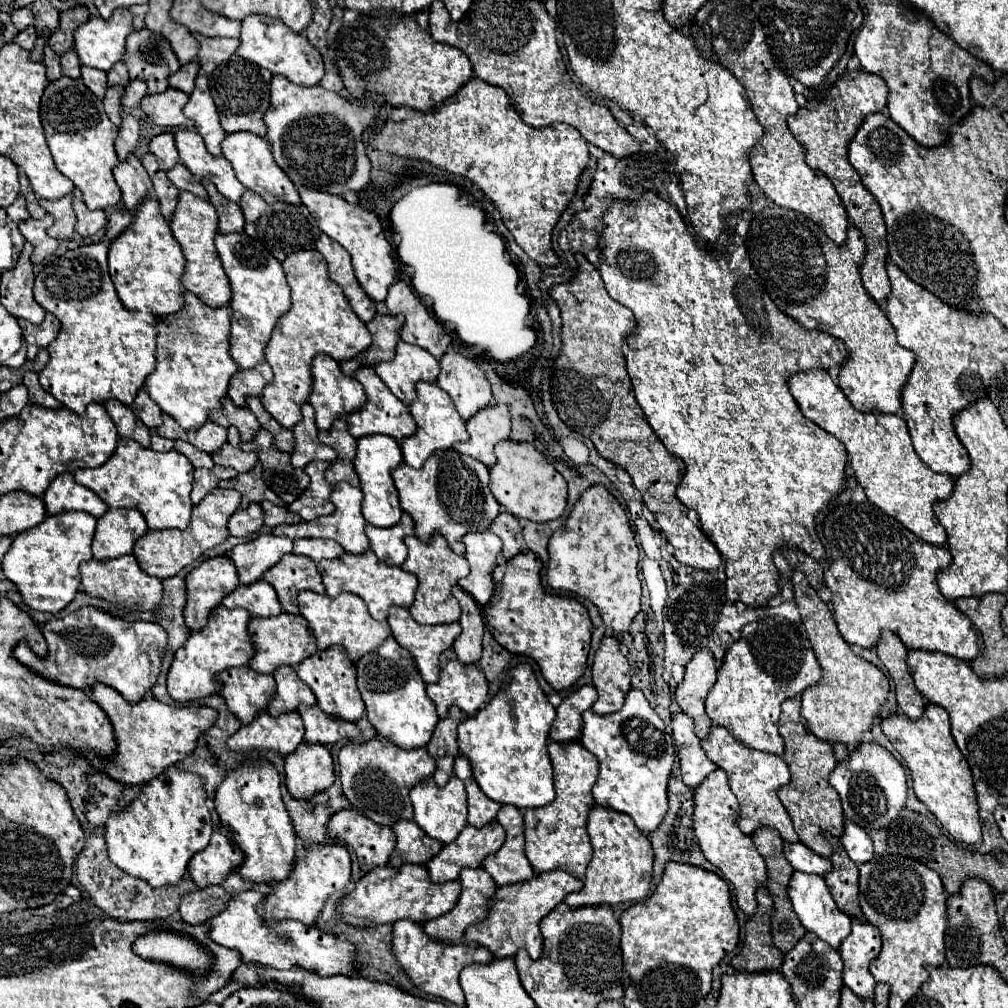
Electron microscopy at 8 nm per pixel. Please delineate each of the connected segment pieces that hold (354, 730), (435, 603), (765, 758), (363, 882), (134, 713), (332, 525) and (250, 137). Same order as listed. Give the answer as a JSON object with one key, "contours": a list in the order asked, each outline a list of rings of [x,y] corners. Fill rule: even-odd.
{"contours":[[[[299,706],[297,708],[305,724],[305,742],[331,746],[339,740],[359,738],[359,728],[353,722],[333,718],[325,714],[319,706]]],[[[435,534],[431,536],[431,540],[423,542],[415,536],[407,536],[405,540],[407,544],[407,560],[401,564],[403,570],[415,574],[419,578],[419,586],[415,592],[415,602],[409,608],[411,616],[419,622],[419,624],[451,624],[457,622],[461,616],[461,608],[457,604],[457,600],[451,594],[451,588],[457,584],[457,580],[461,576],[469,574],[469,564],[465,560],[465,556],[455,554],[447,542],[443,540],[443,536]]],[[[713,724],[709,730],[709,736],[701,742],[705,754],[709,756],[709,760],[713,760],[719,768],[723,768],[729,776],[729,786],[731,792],[737,796],[739,800],[739,830],[743,834],[751,834],[761,826],[771,826],[775,830],[779,830],[781,838],[785,842],[797,842],[797,832],[793,830],[793,822],[785,810],[785,806],[781,804],[777,790],[785,784],[789,784],[787,780],[791,780],[789,776],[789,768],[783,760],[783,756],[775,756],[775,754],[765,754],[753,748],[747,748],[745,744],[741,744],[739,740],[735,740],[731,736],[731,732],[719,724]]],[[[403,864],[401,868],[373,868],[367,872],[345,898],[337,902],[337,914],[347,924],[393,924],[401,918],[411,918],[415,922],[427,922],[431,918],[449,912],[461,894],[461,882],[433,884],[425,866]]],[[[103,684],[91,686],[87,694],[105,710],[117,736],[115,758],[103,762],[97,760],[97,764],[105,774],[109,774],[109,778],[127,786],[147,784],[149,780],[165,772],[169,766],[191,756],[191,752],[197,748],[199,736],[207,732],[211,724],[215,724],[215,716],[217,716],[217,712],[207,706],[203,706],[203,716],[199,716],[197,710],[191,706],[167,706],[151,696],[143,698],[137,704],[131,704],[123,700],[119,692]]],[[[343,482],[343,484],[333,486],[333,492],[331,492],[329,500],[335,506],[335,512],[331,516],[319,516],[319,518],[315,518],[311,522],[299,522],[299,524],[281,524],[281,526],[273,528],[273,534],[275,536],[289,536],[293,540],[295,538],[331,538],[337,544],[341,544],[345,552],[351,552],[351,554],[363,554],[365,550],[369,550],[369,542],[367,542],[367,536],[363,532],[367,522],[365,522],[365,518],[361,514],[363,492],[359,488]]],[[[233,132],[229,136],[225,136],[223,144],[221,144],[223,156],[233,164],[235,176],[253,192],[257,192],[259,196],[263,196],[263,200],[267,200],[269,204],[281,200],[287,204],[301,204],[297,188],[291,184],[291,180],[287,180],[285,172],[275,164],[273,156],[271,156],[271,144],[267,144],[265,138],[255,136],[251,132]]]]}

